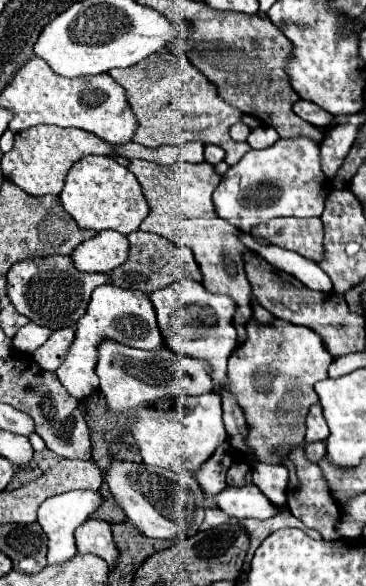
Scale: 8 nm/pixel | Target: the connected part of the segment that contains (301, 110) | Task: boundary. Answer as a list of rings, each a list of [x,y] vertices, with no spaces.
[[[297,101],[295,105],[293,105],[293,111],[301,117],[301,119],[305,119],[305,121],[309,121],[311,125],[315,125],[315,127],[319,127],[319,129],[327,129],[329,127],[329,123],[333,121],[333,115],[329,115],[329,113],[325,113],[323,109],[319,109],[317,105],[313,105],[313,103],[307,103],[307,101]]]

